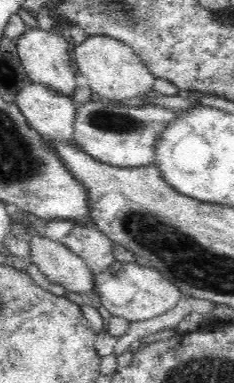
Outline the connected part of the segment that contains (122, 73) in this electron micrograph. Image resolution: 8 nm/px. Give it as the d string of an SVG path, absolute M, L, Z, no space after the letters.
M91 35L73 49L77 69L87 77L92 93L99 94L107 102L121 103L123 99L139 97L153 90L155 75L132 47L105 35Z

